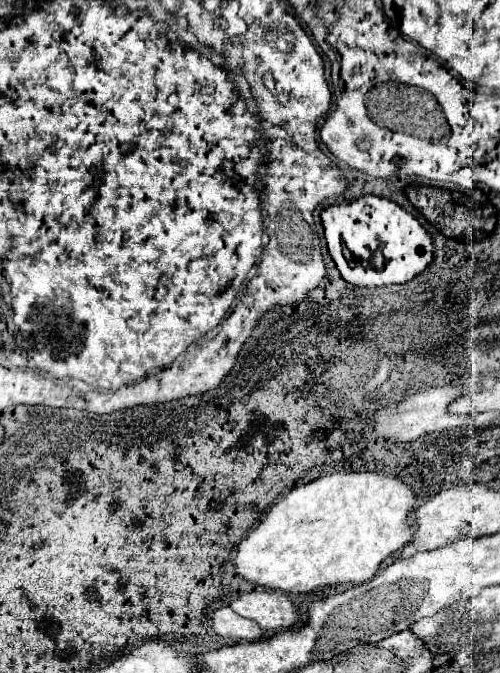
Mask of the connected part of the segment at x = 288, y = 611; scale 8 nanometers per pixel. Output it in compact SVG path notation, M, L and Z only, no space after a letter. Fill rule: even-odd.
M252 590L230 602L230 608L262 626L266 632L288 630L298 622L298 610L284 592Z

